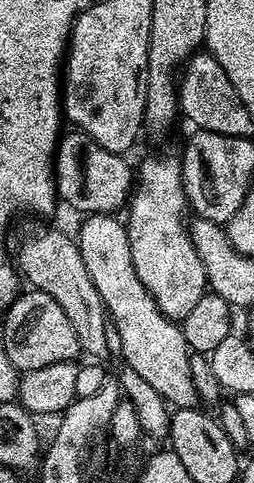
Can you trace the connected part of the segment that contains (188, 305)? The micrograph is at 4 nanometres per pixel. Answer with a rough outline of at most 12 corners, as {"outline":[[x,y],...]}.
{"outline":[[177,154],[138,165],[134,271],[177,323],[208,289]]}

